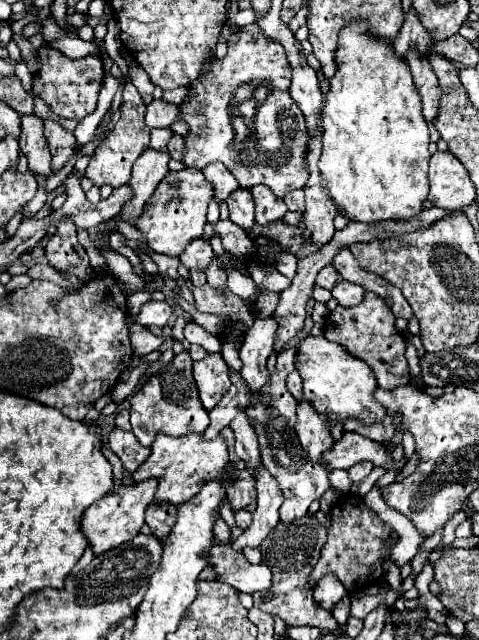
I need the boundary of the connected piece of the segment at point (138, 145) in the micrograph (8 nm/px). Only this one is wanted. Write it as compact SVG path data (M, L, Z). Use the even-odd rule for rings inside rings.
M128 79L122 85L122 105L120 105L120 121L114 125L114 129L102 139L102 143L96 147L96 151L90 157L90 165L86 169L86 177L92 179L94 185L102 187L102 185L110 185L110 187L120 187L124 183L128 183L130 179L130 171L134 161L140 157L140 153L148 147L150 143L150 129L144 123L144 113L146 107L142 103L142 97L138 93L138 89L132 85L132 81Z

